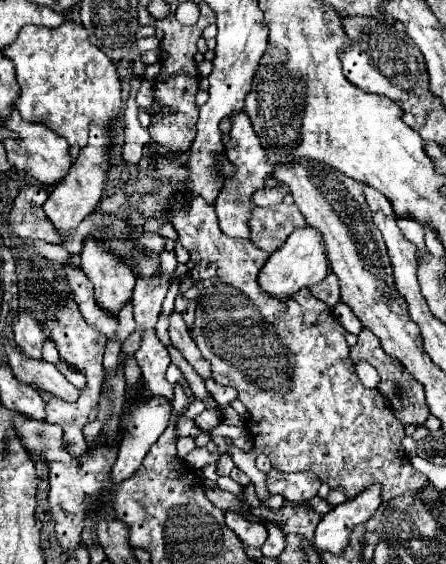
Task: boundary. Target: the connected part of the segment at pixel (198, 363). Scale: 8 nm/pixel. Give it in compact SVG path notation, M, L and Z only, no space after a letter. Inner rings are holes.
M172 314L170 318L170 328L168 328L168 334L170 334L170 340L172 344L182 352L182 356L188 360L188 364L204 378L212 378L212 364L208 364L208 360L204 360L204 356L200 354L196 342L190 338L188 334L188 328L186 328L186 322L182 320L180 314Z

